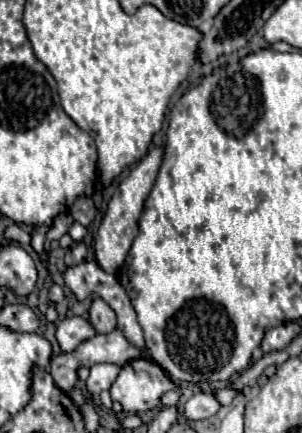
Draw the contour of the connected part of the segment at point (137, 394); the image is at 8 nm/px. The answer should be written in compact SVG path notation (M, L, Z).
M138 358L122 366L110 394L126 412L138 414L160 406L160 398L168 390L178 390L178 382L172 380L154 360Z

